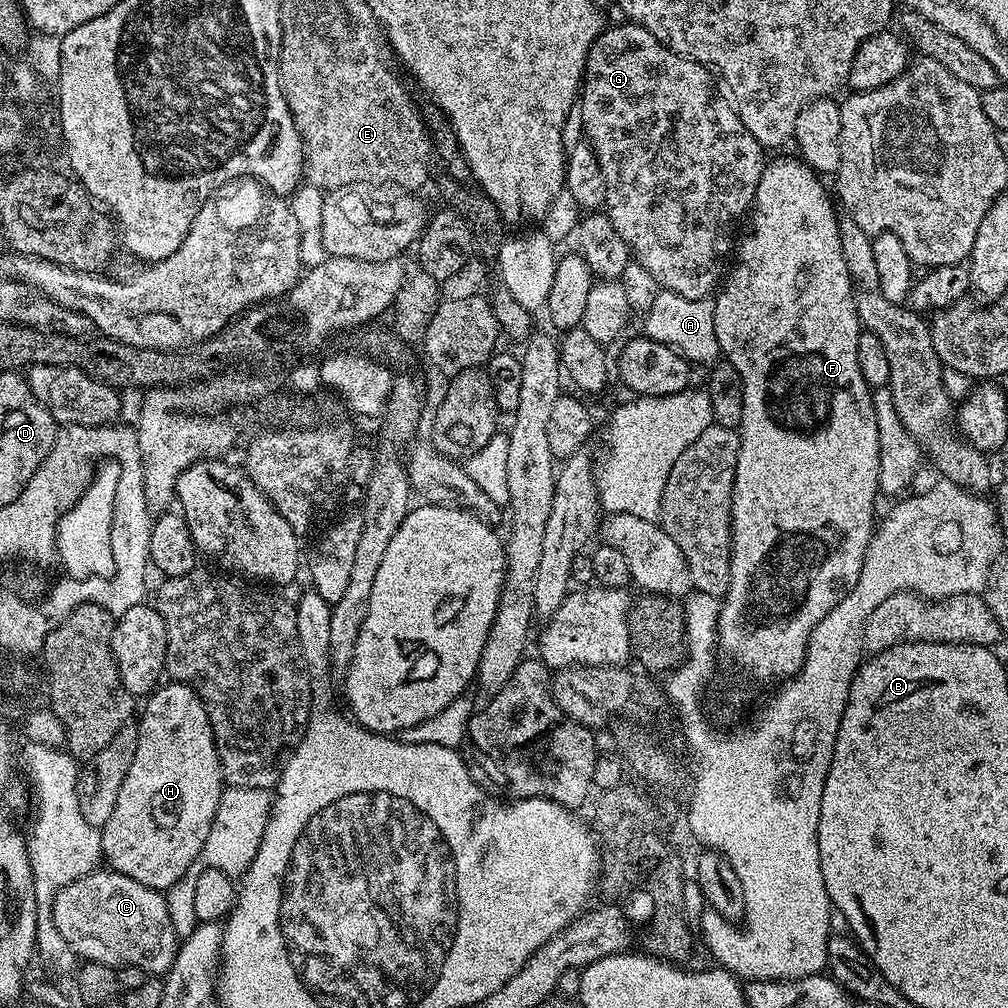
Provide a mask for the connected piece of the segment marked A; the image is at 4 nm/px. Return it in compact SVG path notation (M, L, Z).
M660 290L657 291L654 302L648 307L643 320L642 332L645 337L664 343L693 365L711 366L721 359L718 334L714 334L714 303L711 299L682 298L673 292Z

